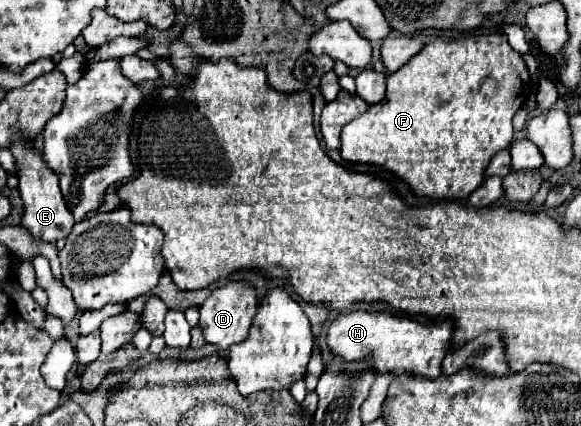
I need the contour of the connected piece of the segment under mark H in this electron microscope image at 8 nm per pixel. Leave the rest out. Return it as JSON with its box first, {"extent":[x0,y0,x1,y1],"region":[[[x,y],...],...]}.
{"extent":[327,313,453,379],"region":[[[339,313],[327,329],[327,347],[343,361],[371,361],[371,369],[379,375],[421,375],[437,379],[441,375],[441,361],[449,351],[453,323],[449,319],[433,323],[417,323],[411,319],[393,317],[387,313]]]}

